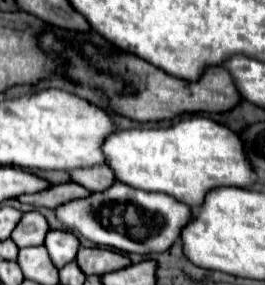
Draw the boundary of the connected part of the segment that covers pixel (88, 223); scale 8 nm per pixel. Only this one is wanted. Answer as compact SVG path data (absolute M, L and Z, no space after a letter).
M114 183L104 193L92 193L86 199L76 199L56 209L58 219L66 227L82 233L92 243L138 255L162 253L170 249L180 239L182 225L190 221L190 213L192 209L188 205L166 193L150 193L124 183Z

